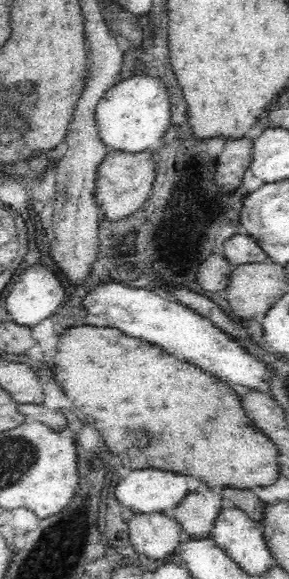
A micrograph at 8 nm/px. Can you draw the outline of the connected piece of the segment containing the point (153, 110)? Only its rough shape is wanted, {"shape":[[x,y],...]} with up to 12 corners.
{"shape":[[119,80],[95,109],[100,139],[132,153],[170,127],[165,83]]}

